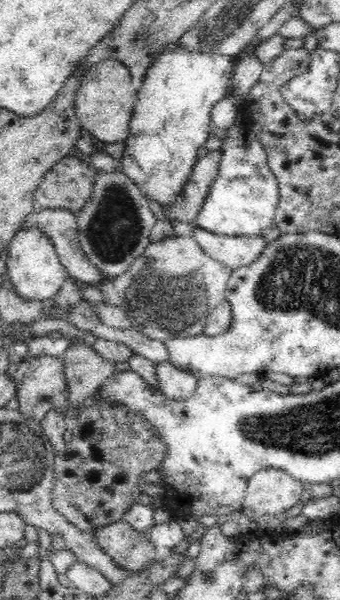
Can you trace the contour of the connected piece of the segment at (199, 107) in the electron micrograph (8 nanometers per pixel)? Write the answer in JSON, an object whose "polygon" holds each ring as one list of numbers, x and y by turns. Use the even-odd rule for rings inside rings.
{"polygon":[[178,44,168,49,145,76,143,87,139,90,134,116,130,121,129,135,124,140,125,151,121,160,126,175,134,180,142,193,146,194,166,213,172,212,184,202,186,186,190,186,192,174,198,162,198,150,206,144,211,134,211,112,213,106,228,97,234,58,188,53]]}

